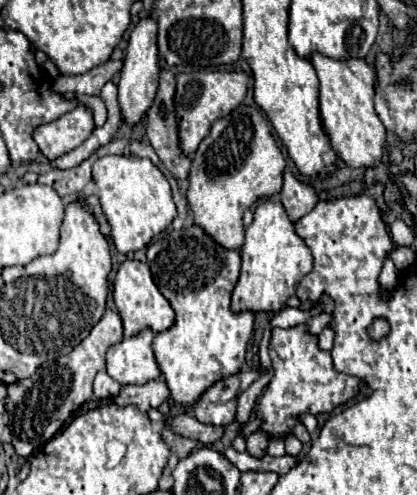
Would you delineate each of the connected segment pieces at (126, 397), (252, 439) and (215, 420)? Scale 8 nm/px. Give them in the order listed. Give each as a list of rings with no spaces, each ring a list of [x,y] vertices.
[[[162,379],[148,381],[144,385],[126,385],[120,389],[120,393],[112,399],[118,407],[124,405],[134,405],[142,413],[146,413],[152,407],[158,407],[170,397],[170,391]]]
[[[254,431],[248,439],[246,439],[246,451],[252,457],[264,457],[266,455],[266,447],[268,447],[268,435],[264,435],[262,431]]]
[[[240,371],[236,375],[230,375],[218,383],[214,383],[192,407],[194,417],[200,423],[210,423],[216,427],[228,425],[228,419],[224,417],[236,417],[236,405],[238,395],[250,387],[254,379],[258,379],[258,371]]]

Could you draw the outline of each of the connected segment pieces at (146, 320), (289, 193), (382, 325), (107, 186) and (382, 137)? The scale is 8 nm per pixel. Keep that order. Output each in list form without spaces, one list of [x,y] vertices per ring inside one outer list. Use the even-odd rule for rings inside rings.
[[[126,259],[122,267],[118,269],[118,275],[114,279],[114,303],[118,307],[118,313],[124,323],[124,337],[132,337],[140,333],[142,329],[152,329],[154,333],[166,331],[174,325],[174,309],[170,307],[168,299],[158,291],[150,267],[136,259]]]
[[[284,173],[284,187],[280,191],[280,203],[286,209],[286,215],[292,223],[296,223],[300,217],[310,213],[316,203],[316,191],[304,183],[300,183],[292,173]]]
[[[378,317],[378,319],[374,319],[372,325],[368,327],[368,337],[370,337],[372,341],[380,341],[382,337],[388,335],[388,329],[390,329],[388,321],[382,319],[382,317]]]
[[[106,155],[94,163],[92,175],[98,187],[102,211],[112,229],[110,235],[120,253],[134,253],[144,249],[176,217],[170,185],[150,159],[132,155]]]
[[[314,53],[312,65],[320,77],[320,113],[324,129],[342,161],[352,167],[376,167],[386,151],[386,129],[374,111],[374,69],[364,59],[330,59]]]

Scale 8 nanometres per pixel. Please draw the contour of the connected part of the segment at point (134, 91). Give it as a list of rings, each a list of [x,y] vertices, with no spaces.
[[[146,17],[136,25],[136,29],[130,35],[122,77],[118,83],[118,101],[120,101],[122,117],[128,125],[136,125],[140,119],[144,119],[146,111],[150,109],[158,89],[158,73],[160,67],[158,67],[158,49],[156,49],[156,21]]]

